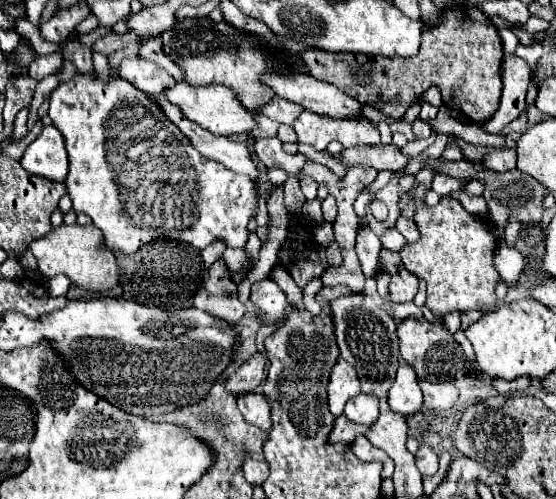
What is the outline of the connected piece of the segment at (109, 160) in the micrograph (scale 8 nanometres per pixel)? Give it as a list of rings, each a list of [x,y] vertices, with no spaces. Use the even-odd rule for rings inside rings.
[[[109,69],[107,81],[95,71],[77,71],[71,81],[61,83],[51,93],[49,117],[61,131],[69,153],[65,187],[73,199],[73,211],[93,219],[111,251],[135,253],[141,245],[155,239],[183,241],[195,249],[205,249],[215,239],[223,239],[227,247],[245,247],[249,235],[247,223],[257,209],[255,183],[249,183],[249,177],[225,169],[221,163],[201,157],[177,125],[165,117],[161,107],[135,85],[121,79],[117,69]]]

